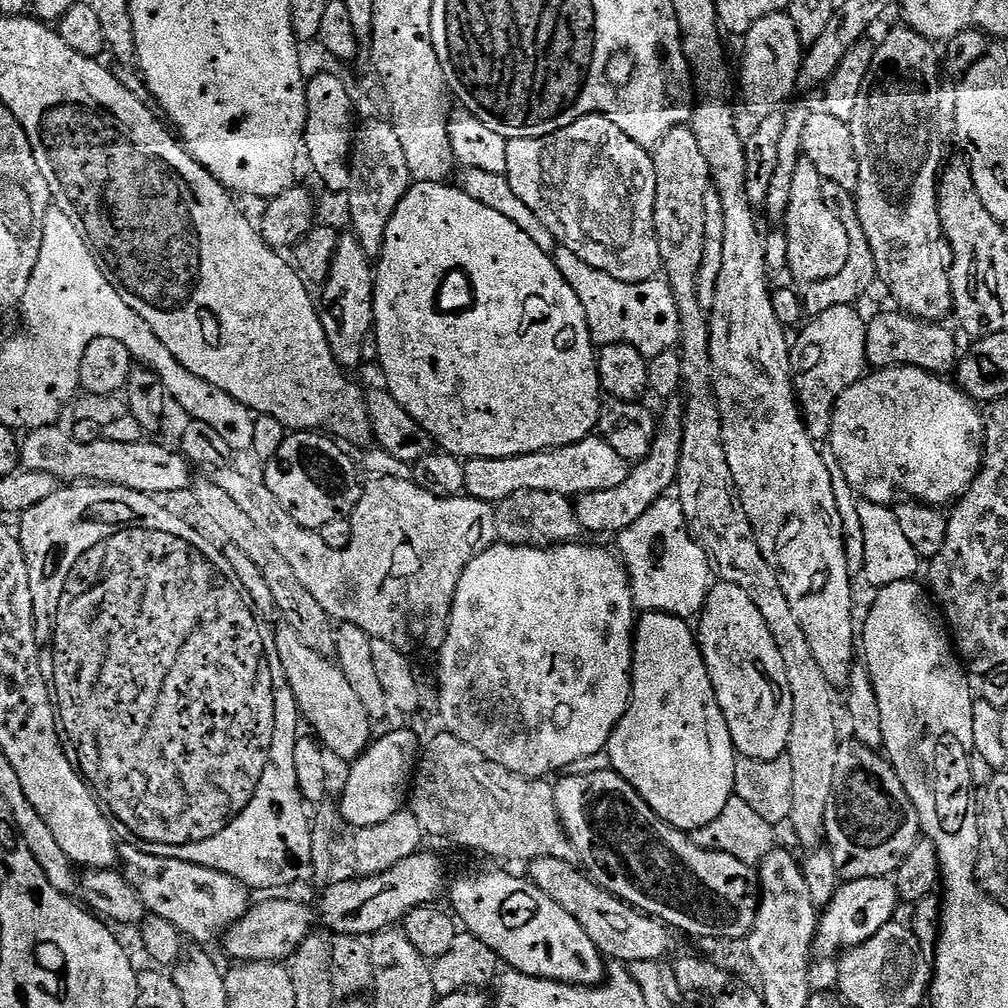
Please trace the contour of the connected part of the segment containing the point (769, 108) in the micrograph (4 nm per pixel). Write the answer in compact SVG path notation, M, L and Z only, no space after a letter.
M775 12L758 22L744 33L744 61L740 64L740 92L744 95L744 104L757 117L775 112L779 105L797 89L797 79L802 59L800 35L792 19L784 12Z

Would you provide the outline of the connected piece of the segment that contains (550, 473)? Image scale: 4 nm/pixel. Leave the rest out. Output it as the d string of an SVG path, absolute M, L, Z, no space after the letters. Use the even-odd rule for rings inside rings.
M593 434L585 440L561 448L547 448L545 452L522 454L501 460L469 459L464 464L464 488L467 495L473 496L475 500L489 502L507 500L514 493L525 492L531 488L577 498L588 492L610 490L611 487L621 485L627 478L629 469L629 461L623 451L614 447L608 438ZM520 468L525 468L530 475L537 476L533 480L523 480L520 477Z

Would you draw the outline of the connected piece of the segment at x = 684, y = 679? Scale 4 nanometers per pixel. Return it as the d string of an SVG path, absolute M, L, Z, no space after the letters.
M648 610L644 614L634 624L632 701L608 739L606 757L612 763L609 764L611 771L627 780L635 795L642 797L649 809L664 819L661 821L665 825L676 830L695 830L714 822L736 791L736 744L732 741L724 711L718 706L693 625L691 628L684 621L687 619L669 612Z

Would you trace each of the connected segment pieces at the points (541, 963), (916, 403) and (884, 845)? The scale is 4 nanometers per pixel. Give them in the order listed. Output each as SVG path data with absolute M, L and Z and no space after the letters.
M484 868L481 872L462 873L453 884L451 881L450 892L451 888L451 911L458 917L459 923L463 927L465 924L468 927L465 929L478 937L487 948L492 949L503 963L505 960L512 967L509 969L526 976L539 976L541 980L558 980L561 984L573 986L592 986L599 981L596 979L604 972L604 964L600 961L602 952L597 941L590 935L589 929L577 920L555 895L549 894L531 879L523 880L512 872Z
M903 366L899 368L881 368L879 370L873 371L871 374L865 375L863 380L859 380L857 384L854 386L850 386L846 390L846 394L842 394L842 398L838 398L838 402L834 406L834 410L832 411L832 434L830 437L830 445L832 444L832 452L836 455L836 464L835 467L838 469L840 467L840 472L844 475L844 480L849 484L850 487L853 488L857 493L855 494L857 497L869 500L870 502L874 502L875 504L886 504L891 505L893 503L892 496L896 496L901 492L901 497L911 498L916 502L923 502L929 506L944 506L940 504L948 504L951 505L953 502L960 499L961 496L964 495L964 491L968 489L968 487L972 484L972 479L977 476L980 472L980 461L982 459L982 412L979 412L976 408L977 405L974 403L971 396L966 395L959 386L957 386L951 379L945 378L943 375L927 372L926 370L922 370L921 368L905 368Z
M859 742L851 743L841 743L838 750L834 804L840 807L840 816L852 844L833 847L831 854L845 881L888 878L893 875L892 871L901 867L921 839L921 813L904 789L893 761L875 748Z

